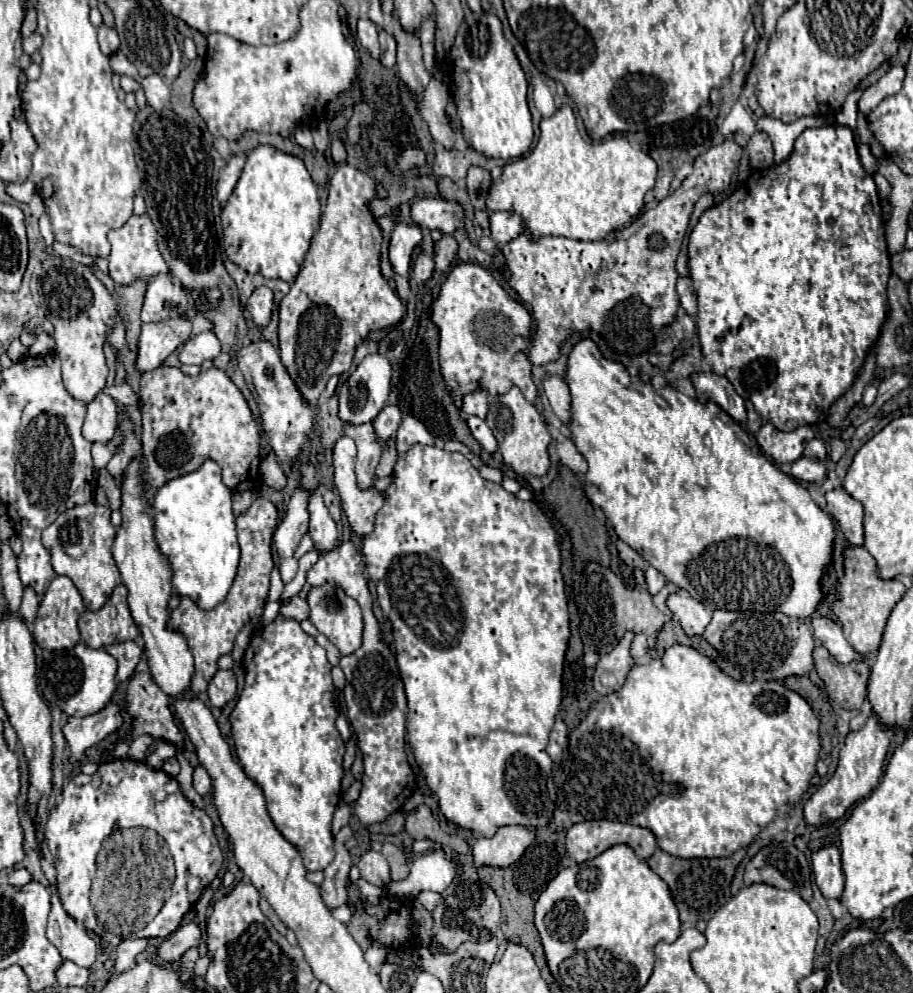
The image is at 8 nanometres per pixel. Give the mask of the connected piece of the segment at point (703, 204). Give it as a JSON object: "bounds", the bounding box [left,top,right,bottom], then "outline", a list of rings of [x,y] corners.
{"bounds":[691,194,713,224],"outline":[[[703,194],[701,198],[699,198],[699,202],[695,204],[695,210],[693,210],[693,214],[691,214],[691,224],[697,224],[697,220],[699,220],[699,216],[705,212],[705,210],[709,210],[713,204],[713,198],[709,196],[709,194]]]}

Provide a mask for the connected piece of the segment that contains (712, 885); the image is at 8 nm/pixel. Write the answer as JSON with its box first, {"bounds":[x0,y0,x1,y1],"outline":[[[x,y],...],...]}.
{"bounds":[647,850,745,924],"outline":[[[657,850],[647,862],[651,870],[667,882],[671,896],[677,904],[681,922],[697,924],[699,920],[705,922],[711,920],[715,910],[719,910],[719,906],[725,906],[731,900],[731,882],[743,858],[745,858],[745,850],[737,850],[729,858],[695,858],[695,860],[675,858],[663,850]]]}

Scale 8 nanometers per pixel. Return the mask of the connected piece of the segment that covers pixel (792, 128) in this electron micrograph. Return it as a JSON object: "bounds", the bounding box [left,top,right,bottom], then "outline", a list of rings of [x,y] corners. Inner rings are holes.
{"bounds":[757,116,823,164],"outline":[[[809,116],[809,118],[799,118],[793,124],[783,124],[779,120],[773,118],[759,118],[757,120],[757,130],[763,130],[765,134],[769,134],[769,138],[773,140],[774,163],[780,164],[791,154],[793,150],[793,142],[795,138],[805,130],[805,128],[817,128],[823,126],[823,118],[821,116]]]}

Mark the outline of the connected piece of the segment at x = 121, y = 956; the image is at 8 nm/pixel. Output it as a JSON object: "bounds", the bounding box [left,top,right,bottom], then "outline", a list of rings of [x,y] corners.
{"bounds":[113,938,147,976],"outline":[[[139,938],[123,940],[117,946],[117,960],[115,960],[115,966],[113,966],[113,976],[123,974],[123,970],[129,970],[135,964],[135,956],[139,952],[143,952],[145,948],[147,948],[147,940],[139,940]]]}

